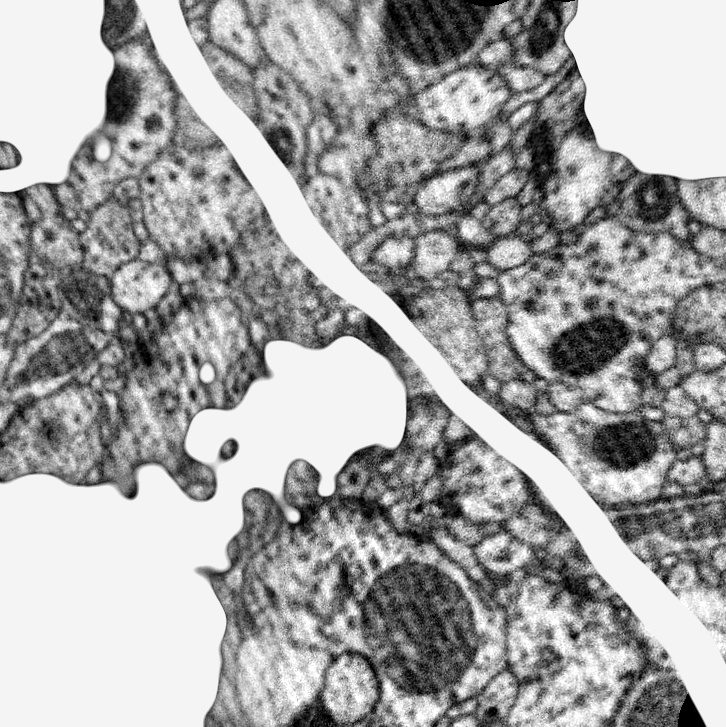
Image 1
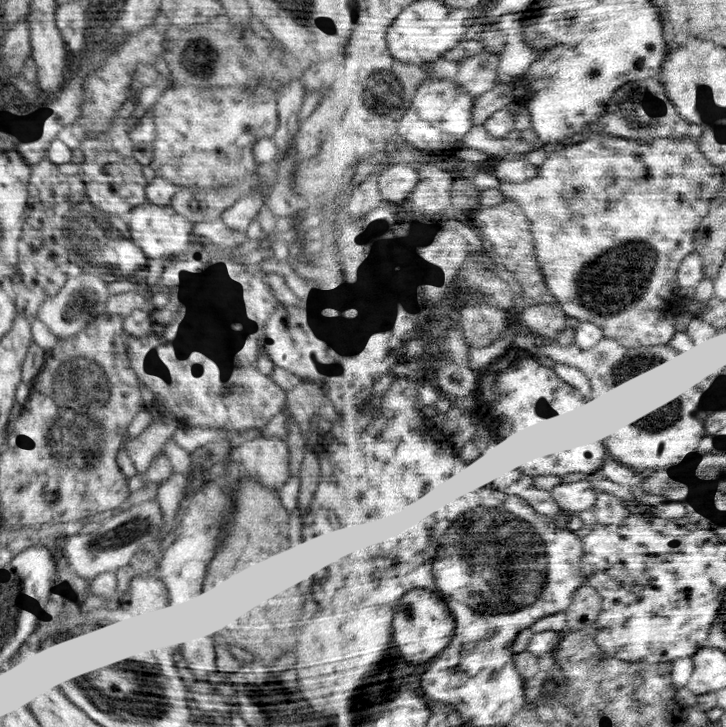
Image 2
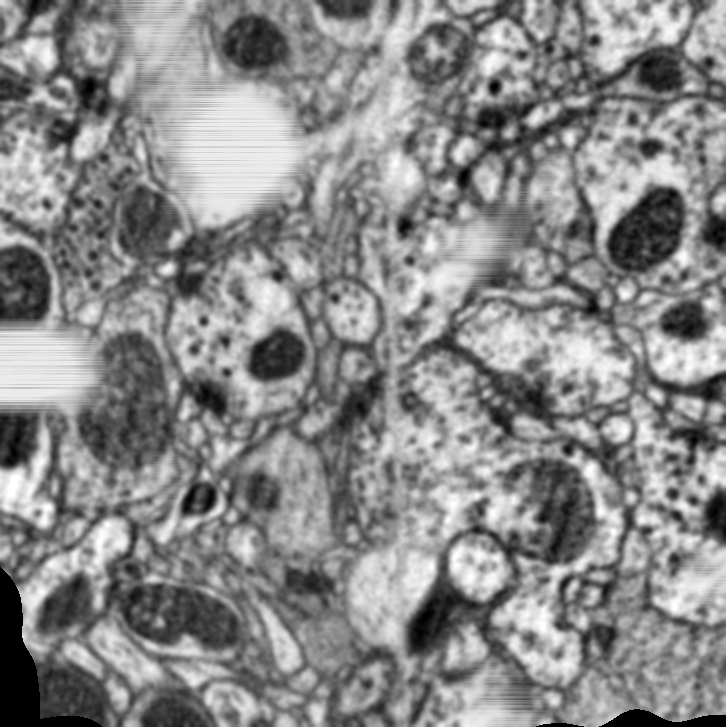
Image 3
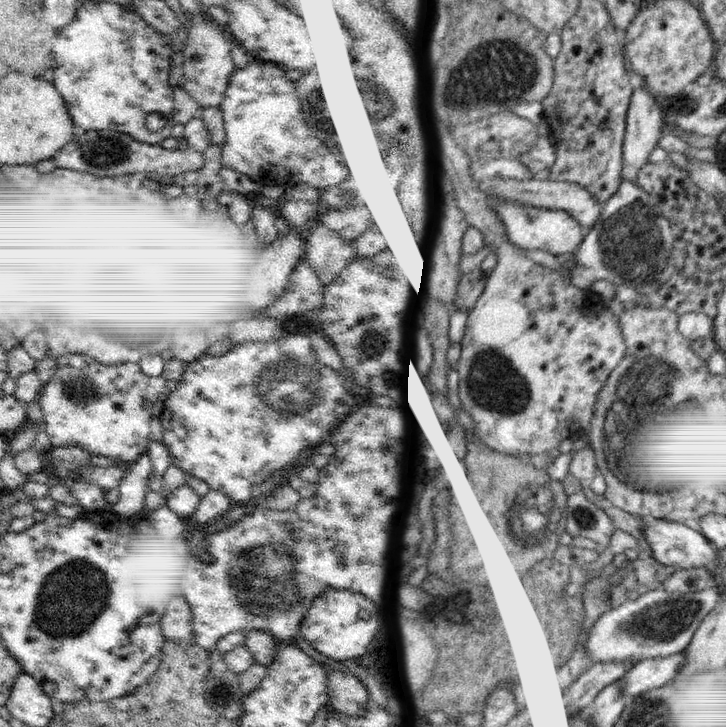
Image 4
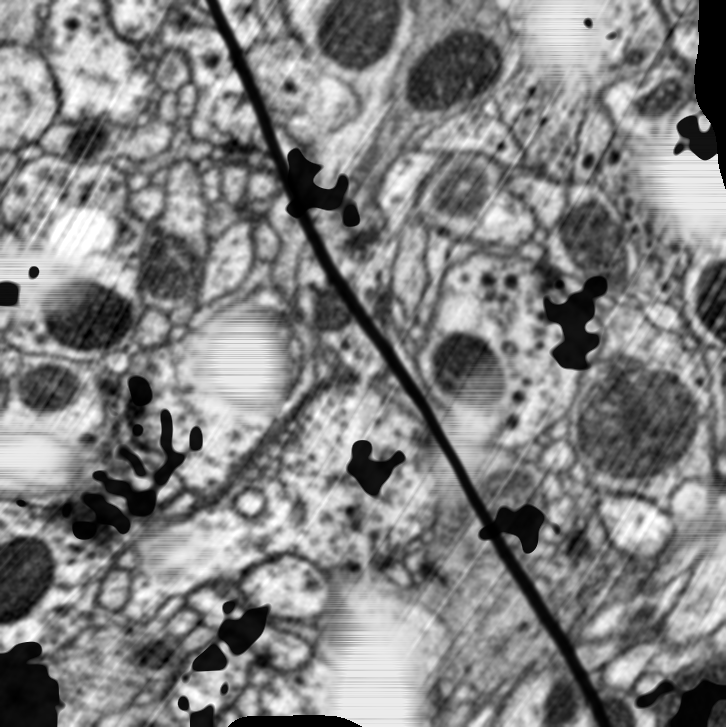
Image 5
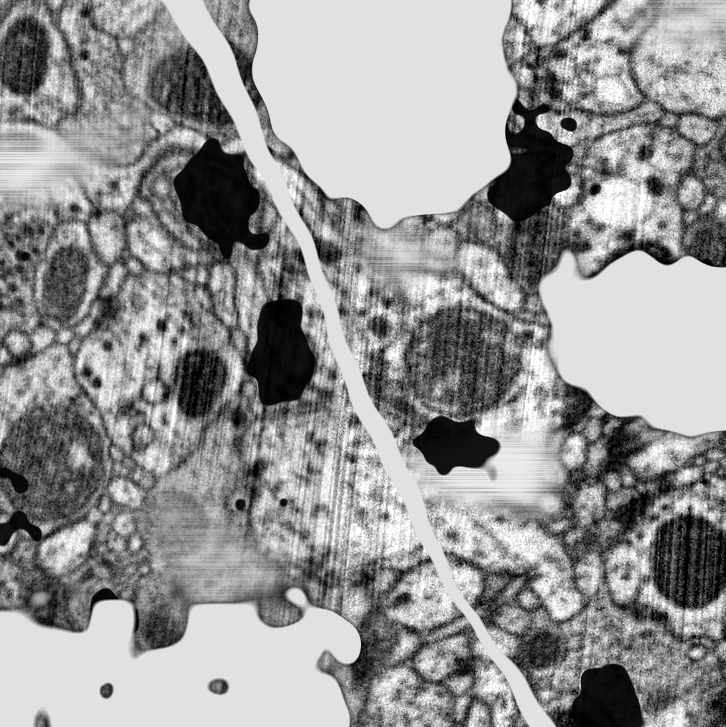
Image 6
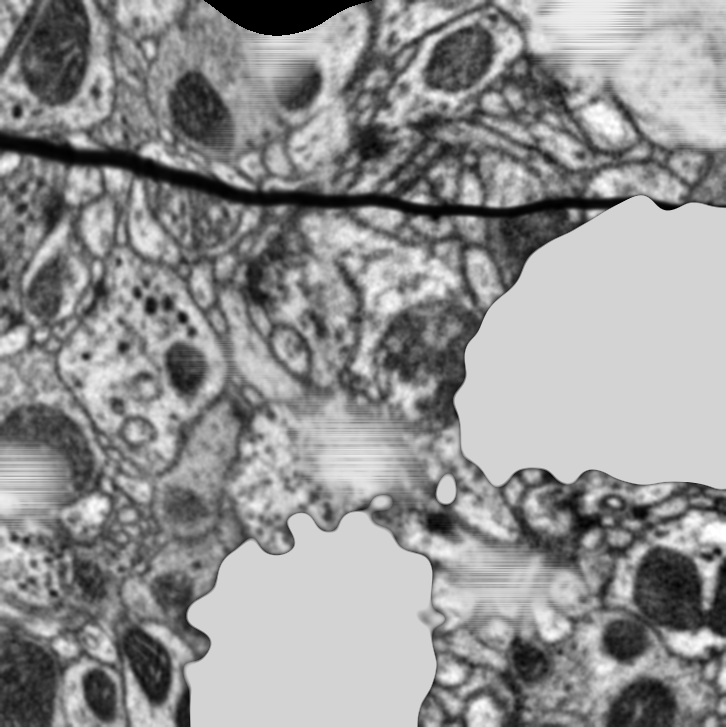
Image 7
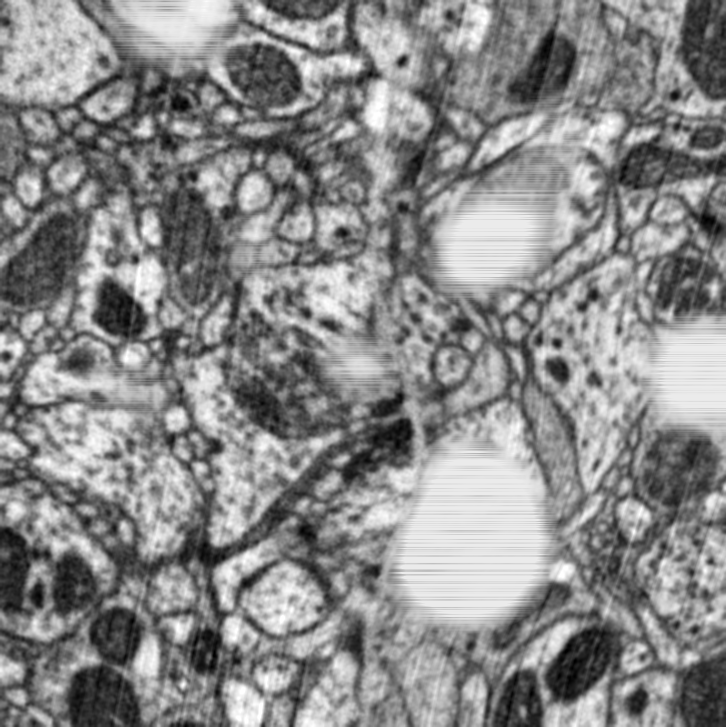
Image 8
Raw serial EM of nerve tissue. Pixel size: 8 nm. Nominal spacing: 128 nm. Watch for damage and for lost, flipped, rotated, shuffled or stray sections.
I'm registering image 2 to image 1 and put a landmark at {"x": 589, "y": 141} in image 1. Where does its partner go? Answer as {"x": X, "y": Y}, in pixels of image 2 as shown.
{"x": 564, "y": 69}

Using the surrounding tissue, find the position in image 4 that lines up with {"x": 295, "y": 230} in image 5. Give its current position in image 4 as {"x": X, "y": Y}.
{"x": 332, "y": 266}

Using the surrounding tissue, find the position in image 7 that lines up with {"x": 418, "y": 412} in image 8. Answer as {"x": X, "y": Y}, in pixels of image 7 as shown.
{"x": 336, "y": 404}

